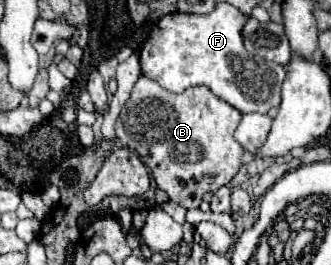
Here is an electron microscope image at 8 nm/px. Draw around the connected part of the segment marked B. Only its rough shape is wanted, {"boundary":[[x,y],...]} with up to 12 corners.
{"boundary":[[142,76],[116,138],[192,210],[238,172],[242,114]]}

